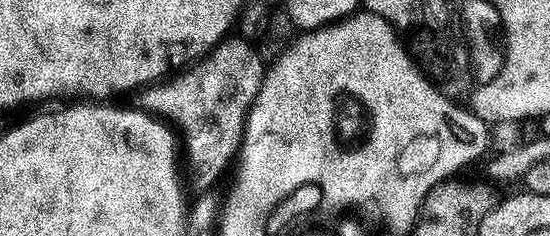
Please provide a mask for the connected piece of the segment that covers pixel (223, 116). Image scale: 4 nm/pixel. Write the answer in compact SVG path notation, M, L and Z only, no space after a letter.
M230 35L225 40L205 54L199 61L174 72L168 79L150 85L140 94L140 104L154 114L177 120L180 134L183 136L183 147L189 151L189 161L193 164L193 177L201 185L213 185L221 177L221 172L233 156L238 156L242 142L245 139L245 120L249 108L253 105L255 95L259 95L261 84L265 78L266 62L261 62L257 54L258 46L252 41L245 40L240 35Z

